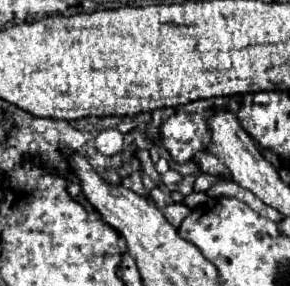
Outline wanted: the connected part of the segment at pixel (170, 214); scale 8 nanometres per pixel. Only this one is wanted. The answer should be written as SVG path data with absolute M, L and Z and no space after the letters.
M170 203L170 205L166 205L166 207L162 209L162 213L164 213L164 217L166 217L174 227L178 227L180 221L182 221L190 211L188 211L188 207L186 207L184 203Z

